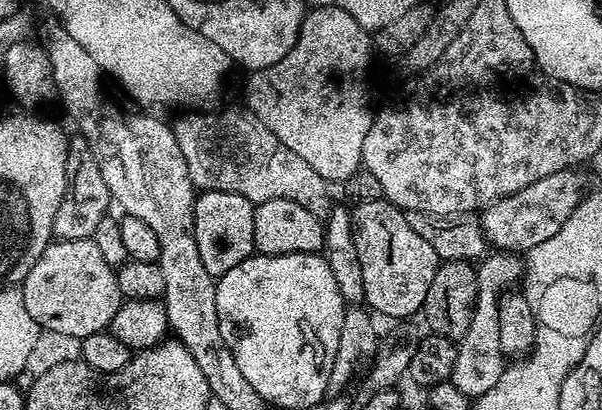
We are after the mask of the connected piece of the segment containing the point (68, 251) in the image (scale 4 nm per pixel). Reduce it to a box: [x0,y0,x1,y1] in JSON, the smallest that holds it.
[22,239,122,340]

